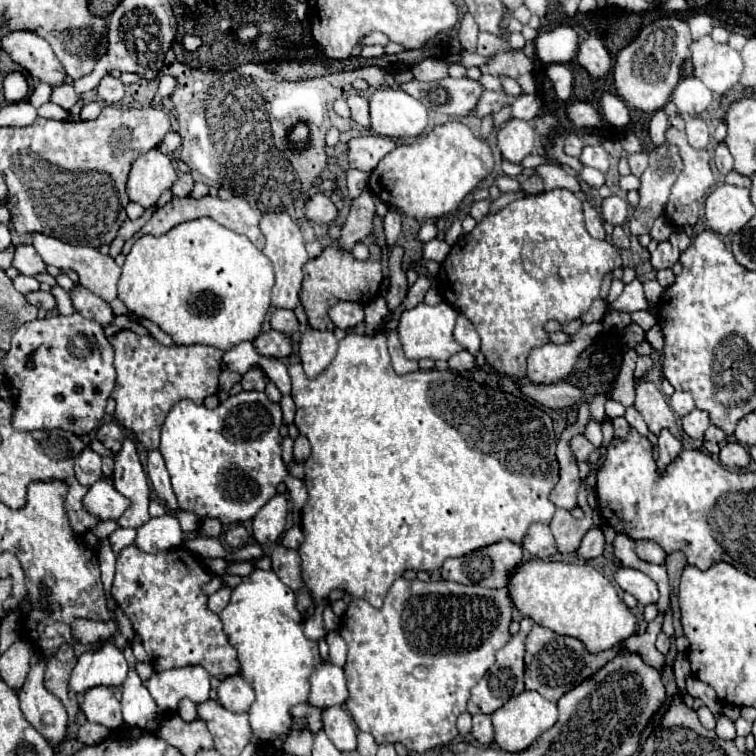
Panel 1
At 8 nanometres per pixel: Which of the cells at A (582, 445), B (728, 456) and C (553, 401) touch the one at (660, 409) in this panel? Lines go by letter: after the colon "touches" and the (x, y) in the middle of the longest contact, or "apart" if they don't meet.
A: apart
B: apart
C: apart

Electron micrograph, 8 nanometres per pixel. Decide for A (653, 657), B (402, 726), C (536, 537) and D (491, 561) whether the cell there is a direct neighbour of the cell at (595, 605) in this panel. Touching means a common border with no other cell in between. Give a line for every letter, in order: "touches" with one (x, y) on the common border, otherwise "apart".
A: touches (629, 637)
B: touches (510, 597)
C: touches (540, 558)
D: touches (514, 571)

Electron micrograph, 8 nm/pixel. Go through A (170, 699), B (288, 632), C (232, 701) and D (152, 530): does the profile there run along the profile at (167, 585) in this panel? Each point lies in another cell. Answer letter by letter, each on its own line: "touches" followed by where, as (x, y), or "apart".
A: touches (185, 666)
B: touches (230, 643)
C: touches (230, 675)
D: touches (156, 551)

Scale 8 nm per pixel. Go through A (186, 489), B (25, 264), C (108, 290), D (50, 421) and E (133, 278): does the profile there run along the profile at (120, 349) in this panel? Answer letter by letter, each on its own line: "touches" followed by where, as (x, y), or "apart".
A: touches (169, 411)
B: apart
C: apart
D: touches (113, 365)
E: touches (204, 344)

